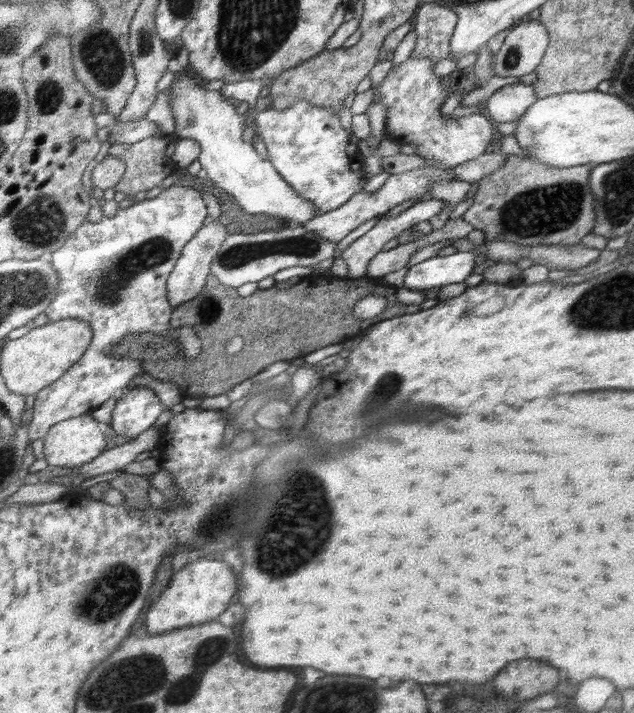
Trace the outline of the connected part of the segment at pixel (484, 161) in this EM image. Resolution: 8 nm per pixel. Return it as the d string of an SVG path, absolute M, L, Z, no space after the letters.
M502 151L484 153L465 163L453 166L449 172L455 176L456 180L478 183L481 178L500 168L509 156Z

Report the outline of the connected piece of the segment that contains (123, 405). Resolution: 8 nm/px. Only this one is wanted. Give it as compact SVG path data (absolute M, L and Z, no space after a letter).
M143 386L115 401L112 426L117 434L136 438L148 430L166 409L155 392Z

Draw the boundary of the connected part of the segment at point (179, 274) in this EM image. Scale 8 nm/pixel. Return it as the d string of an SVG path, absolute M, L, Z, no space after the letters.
M214 222L207 226L203 225L202 229L198 230L198 233L184 246L181 256L178 258L167 280L167 299L173 309L194 299L204 289L206 280L211 274L210 265L212 265L214 256L218 254L218 250L220 250L226 238L228 238L227 228L220 222Z

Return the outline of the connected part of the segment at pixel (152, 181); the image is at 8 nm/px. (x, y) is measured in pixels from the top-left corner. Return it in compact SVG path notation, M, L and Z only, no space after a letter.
M154 135L143 138L134 144L114 144L109 140L105 141L101 154L98 154L96 163L104 160L108 155L120 158L125 162L125 174L120 181L114 185L115 192L124 192L127 196L136 196L140 192L153 194L162 180L176 172L176 165L171 160L177 139L174 136Z

